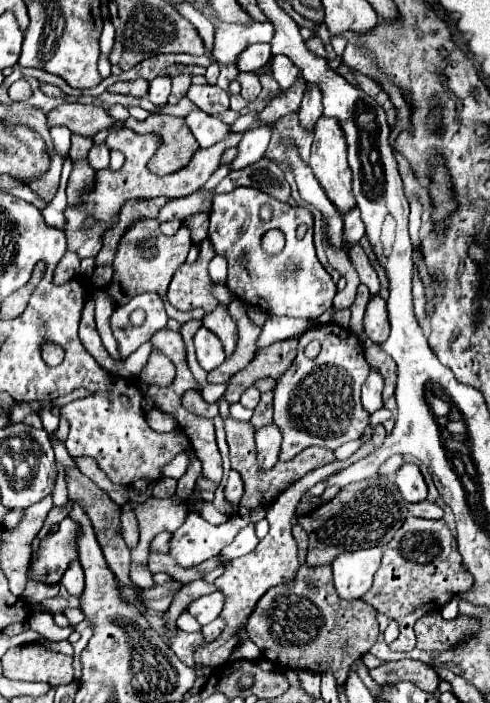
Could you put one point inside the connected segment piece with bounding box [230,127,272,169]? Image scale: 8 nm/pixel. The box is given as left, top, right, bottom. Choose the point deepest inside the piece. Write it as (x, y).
(252, 148)

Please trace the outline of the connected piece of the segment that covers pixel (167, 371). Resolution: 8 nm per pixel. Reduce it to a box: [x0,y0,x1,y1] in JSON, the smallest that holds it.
[141,348,175,385]

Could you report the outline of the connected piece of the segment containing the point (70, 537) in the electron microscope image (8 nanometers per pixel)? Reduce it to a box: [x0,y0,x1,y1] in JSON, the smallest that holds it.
[31,517,77,584]

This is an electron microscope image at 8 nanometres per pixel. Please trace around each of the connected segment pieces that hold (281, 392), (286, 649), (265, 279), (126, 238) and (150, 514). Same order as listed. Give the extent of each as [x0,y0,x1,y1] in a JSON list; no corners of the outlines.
[[273,323,369,461],[249,523,379,683],[209,187,337,319],[103,221,205,323],[123,497,189,563]]

